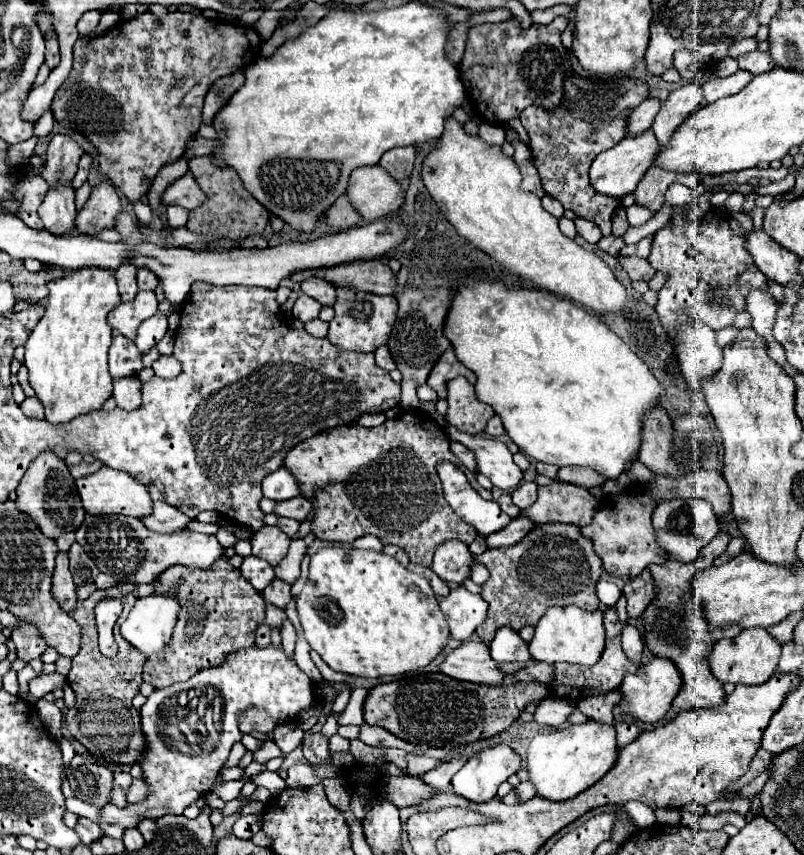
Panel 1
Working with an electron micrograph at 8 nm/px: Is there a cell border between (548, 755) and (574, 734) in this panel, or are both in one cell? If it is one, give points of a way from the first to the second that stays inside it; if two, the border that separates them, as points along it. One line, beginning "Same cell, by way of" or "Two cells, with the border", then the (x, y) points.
Same cell, by way of (565, 746)

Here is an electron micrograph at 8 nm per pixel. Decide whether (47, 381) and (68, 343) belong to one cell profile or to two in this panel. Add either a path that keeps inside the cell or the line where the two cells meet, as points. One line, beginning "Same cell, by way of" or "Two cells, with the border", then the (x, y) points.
Same cell, by way of (52, 359)

